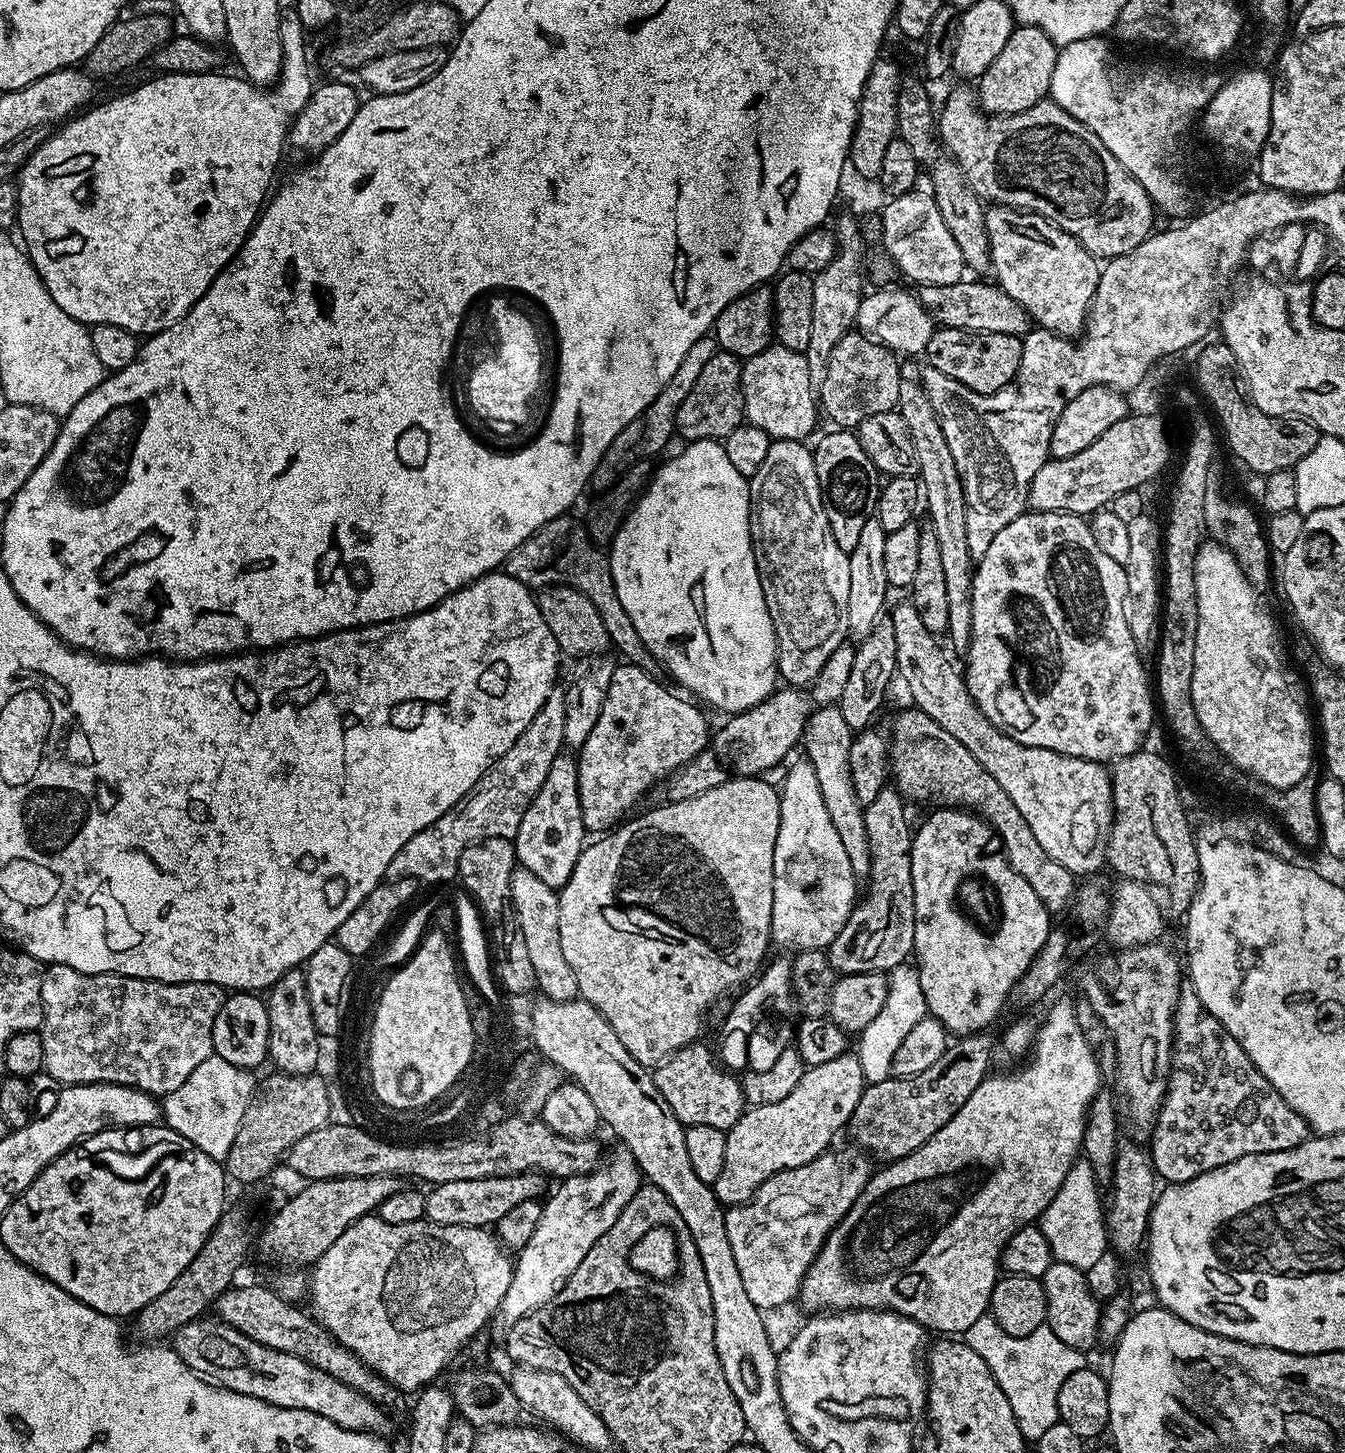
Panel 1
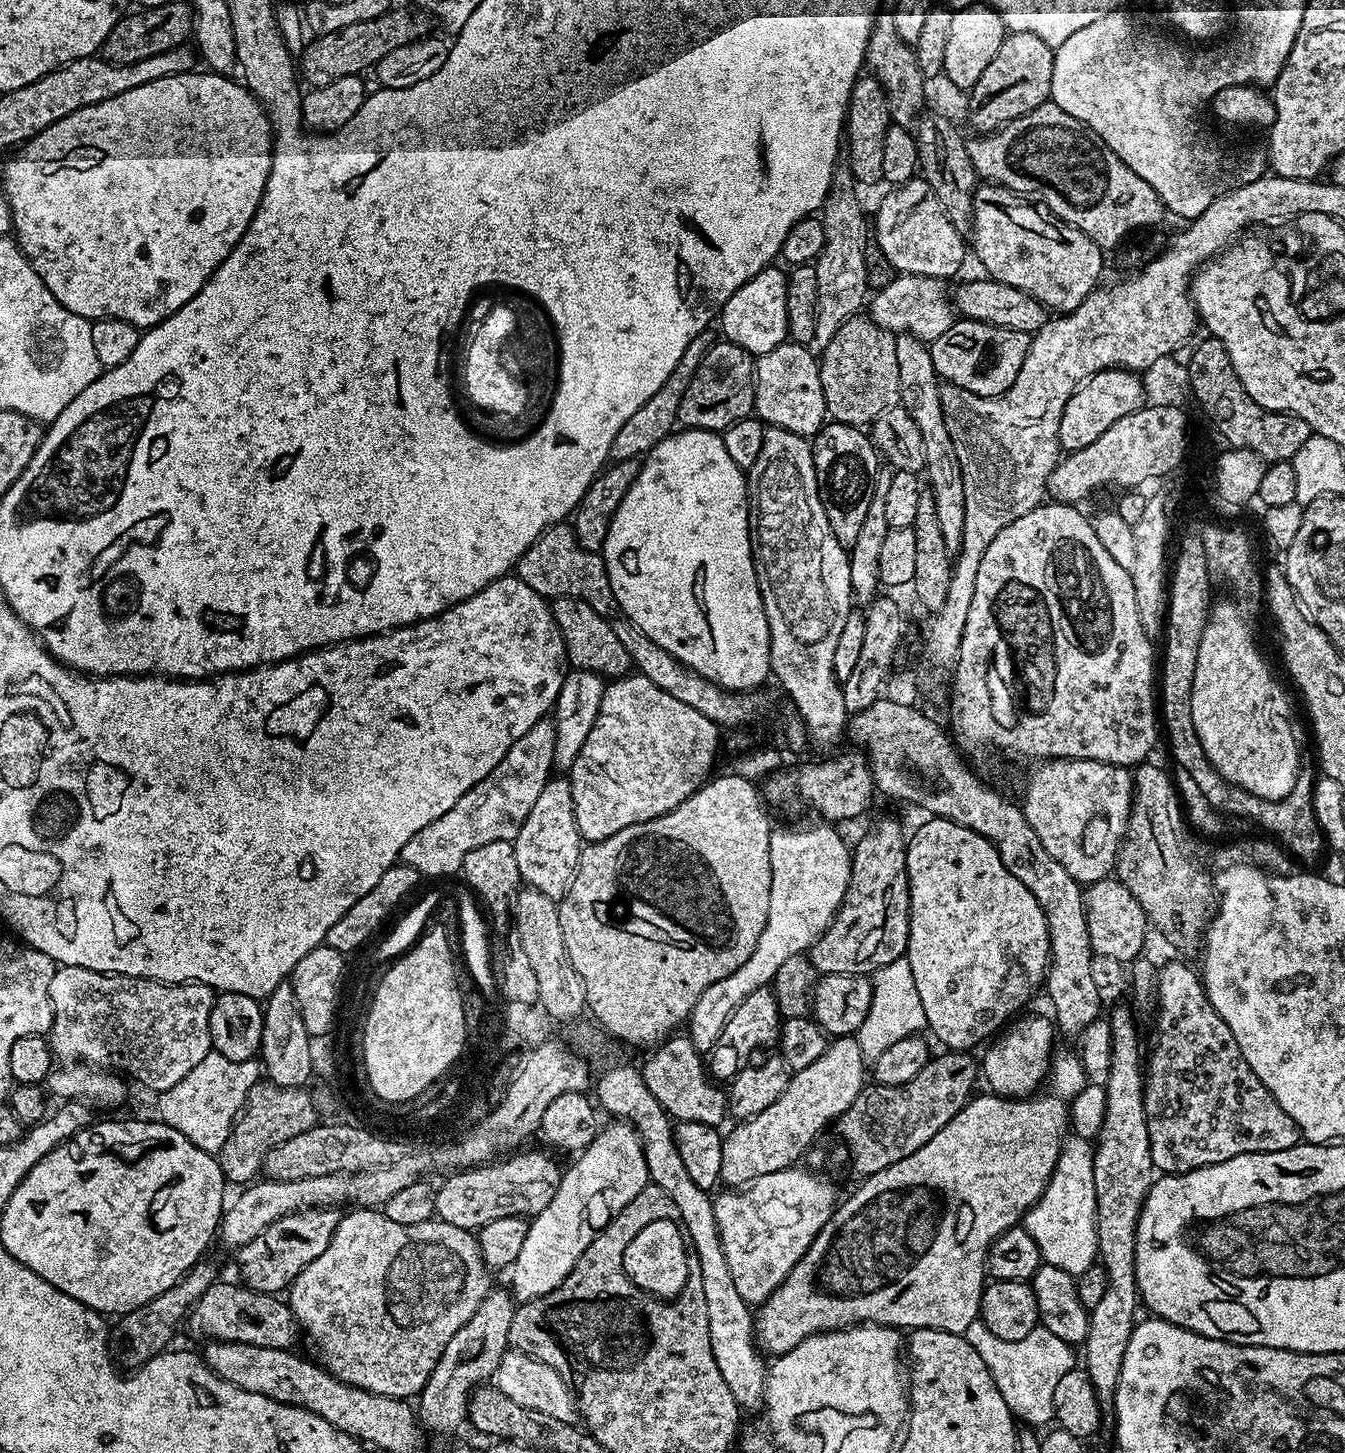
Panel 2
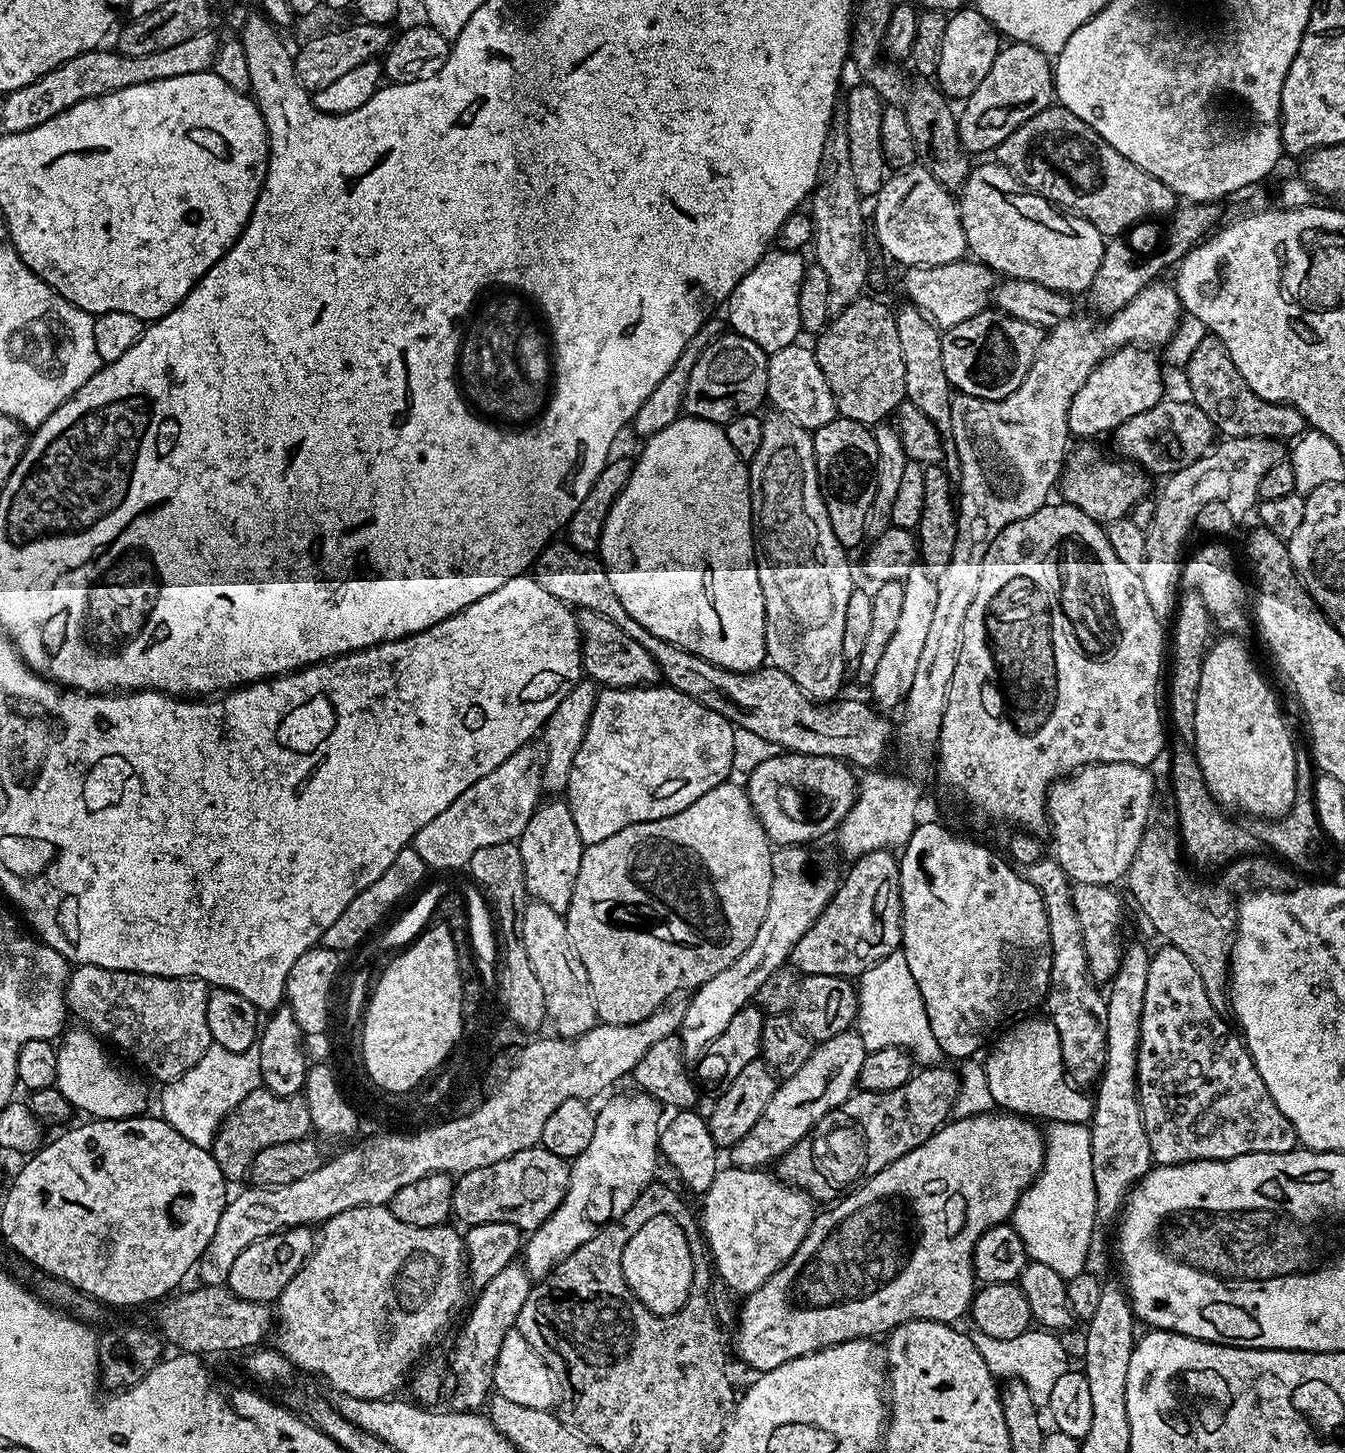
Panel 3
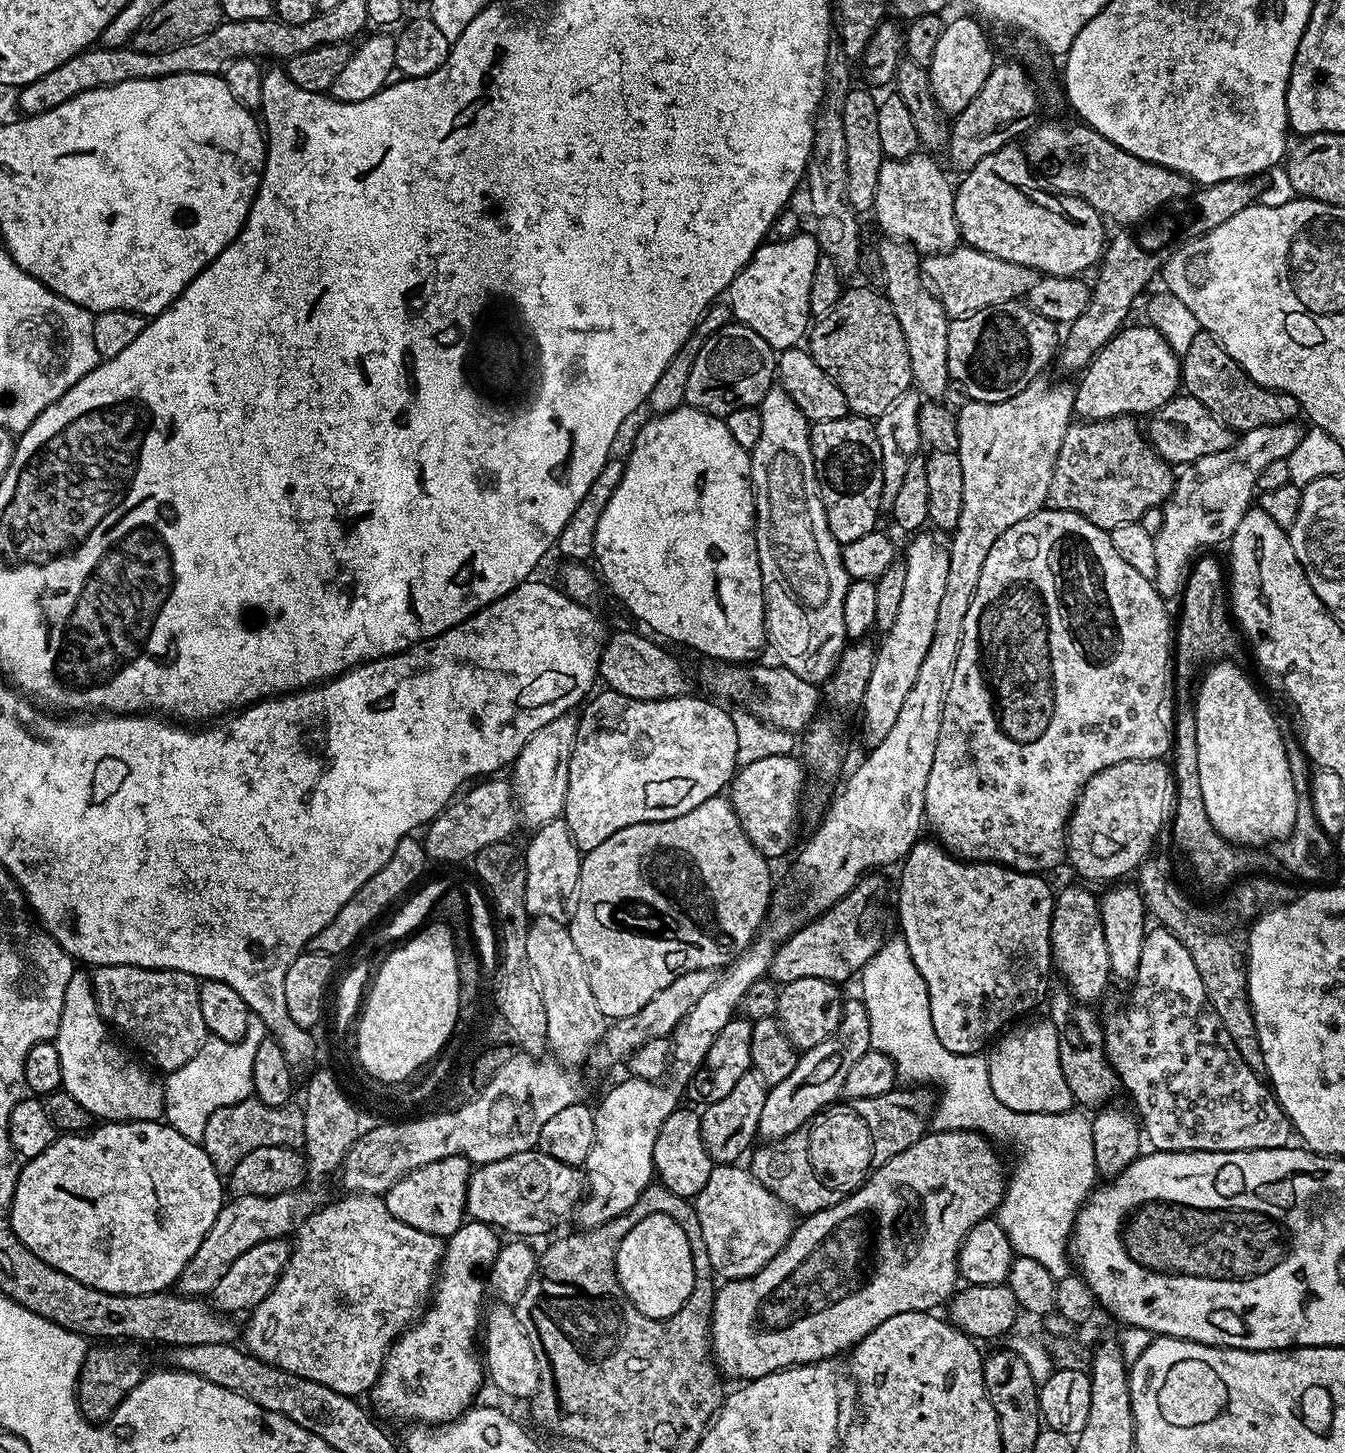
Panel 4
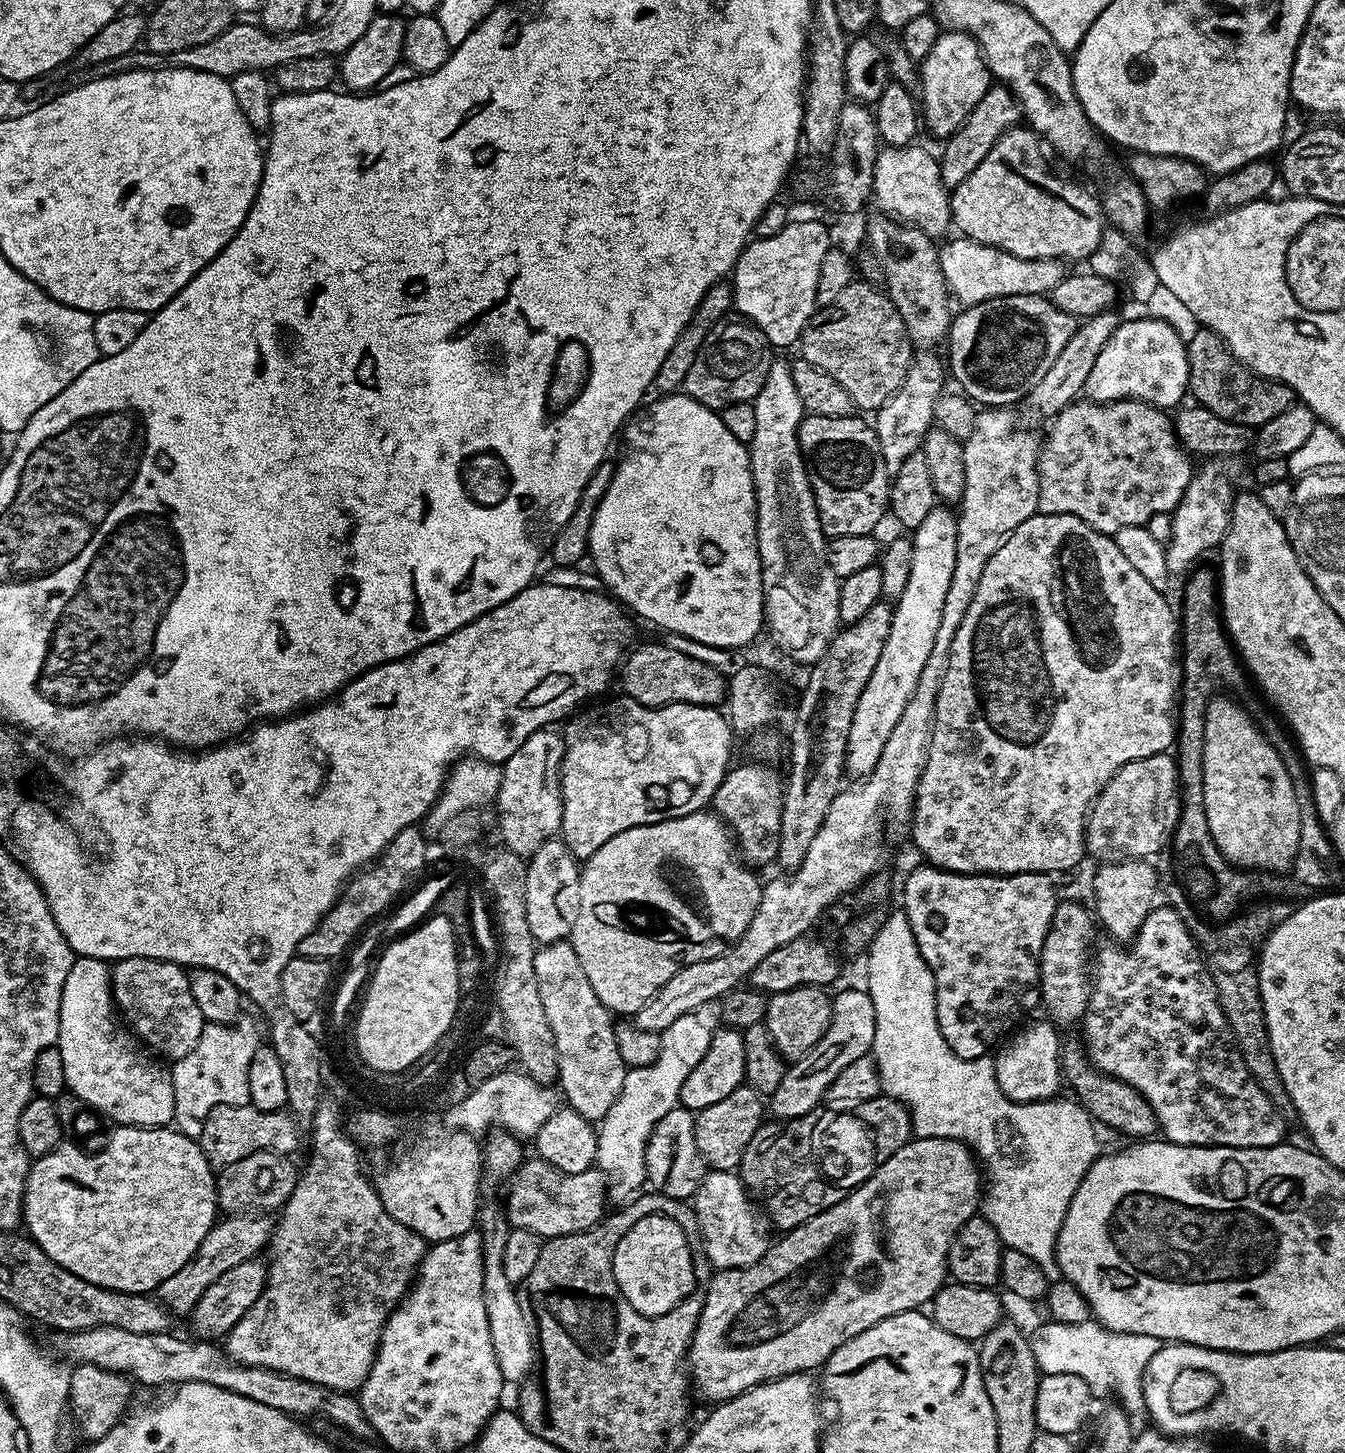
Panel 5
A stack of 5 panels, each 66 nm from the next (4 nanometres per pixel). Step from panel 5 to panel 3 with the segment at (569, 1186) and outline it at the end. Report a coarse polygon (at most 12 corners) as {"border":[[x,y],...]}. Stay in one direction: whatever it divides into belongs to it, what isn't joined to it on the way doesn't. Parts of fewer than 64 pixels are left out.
{"border":[[542,1146],[463,1173],[452,1216],[531,1234],[566,1198],[569,1161]]}

